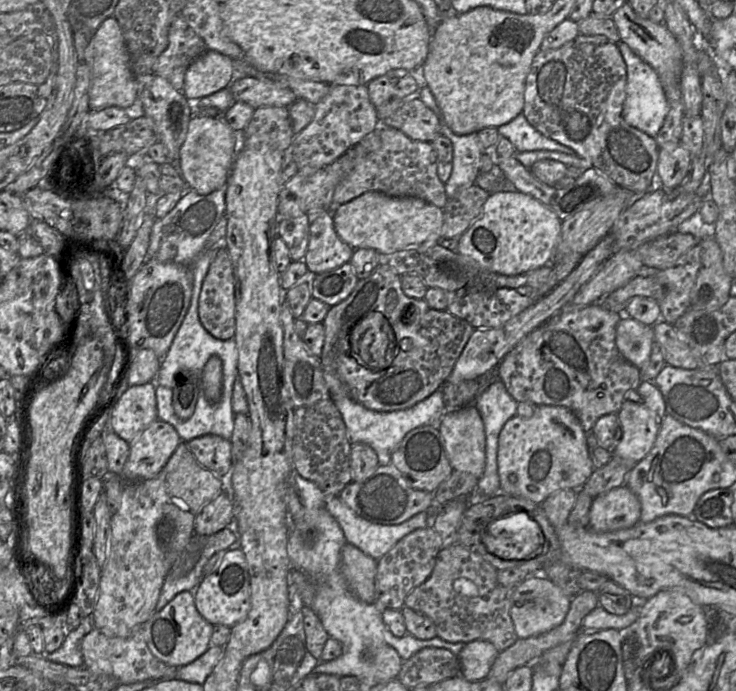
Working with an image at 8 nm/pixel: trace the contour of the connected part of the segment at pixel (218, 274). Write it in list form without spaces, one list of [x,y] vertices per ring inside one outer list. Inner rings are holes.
[[[224,246],[215,250],[215,257],[211,262],[204,278],[198,304],[199,319],[203,327],[215,338],[229,340],[235,334],[235,288],[234,274],[230,255]]]

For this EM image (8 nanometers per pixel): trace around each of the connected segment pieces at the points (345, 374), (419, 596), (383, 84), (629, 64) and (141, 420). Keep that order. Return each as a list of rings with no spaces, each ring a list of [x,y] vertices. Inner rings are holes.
[[[380,265],[372,275],[359,279],[351,294],[342,302],[332,306],[322,323],[325,330],[325,340],[320,356],[323,369],[335,374],[345,384],[352,399],[362,404],[365,408],[378,412],[410,408],[441,388],[475,330],[471,324],[452,315],[447,309],[435,310],[428,305],[424,298],[414,299],[408,297],[402,290],[401,275],[387,265]]]
[[[456,543],[440,550],[431,575],[406,596],[404,607],[429,617],[435,624],[437,636],[445,641],[468,643],[474,640],[486,640],[492,643],[499,652],[503,651],[518,640],[510,616],[510,601],[515,587],[499,584],[497,574],[498,570],[480,555]]]
[[[395,69],[367,84],[369,99],[376,109],[395,98],[417,97],[416,80],[408,70]]]
[[[621,40],[616,43],[627,69],[626,98],[623,104],[622,117],[630,125],[655,138],[668,114],[667,99],[655,70],[637,56]]]
[[[156,384],[134,385],[111,409],[109,428],[129,444],[157,418]]]

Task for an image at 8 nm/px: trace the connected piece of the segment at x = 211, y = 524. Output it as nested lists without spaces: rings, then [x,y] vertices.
[[[222,492],[205,504],[194,521],[194,534],[210,536],[234,521],[234,499]]]

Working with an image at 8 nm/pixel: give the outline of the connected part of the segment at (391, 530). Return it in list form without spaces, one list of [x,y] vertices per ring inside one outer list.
[[[326,496],[325,507],[340,525],[346,542],[359,548],[366,555],[379,560],[385,553],[390,551],[404,536],[416,529],[426,528],[431,525],[431,512],[420,512],[405,522],[397,525],[383,525],[370,522],[350,509],[343,503],[339,496]]]

